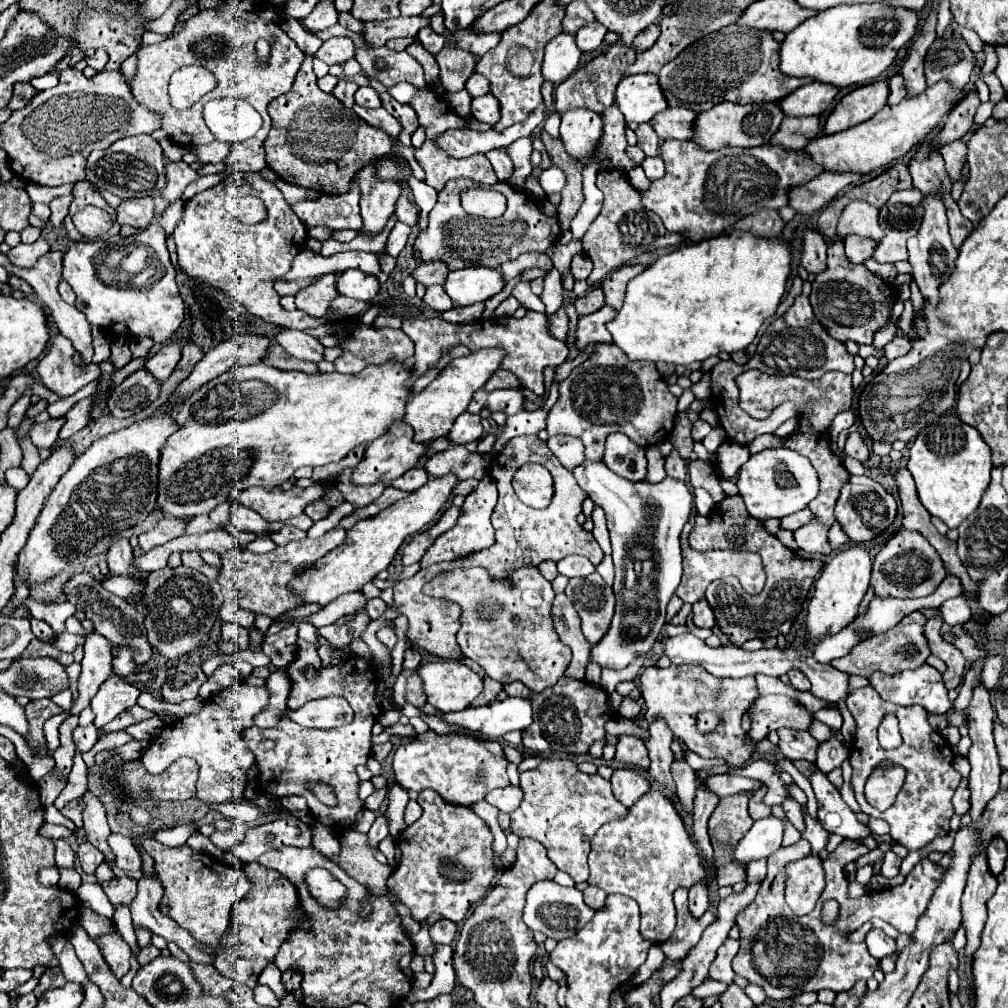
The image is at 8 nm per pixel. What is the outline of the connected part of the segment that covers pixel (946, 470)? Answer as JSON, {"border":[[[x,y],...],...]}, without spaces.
{"border":[[[953,413],[941,415],[919,431],[911,443],[907,467],[917,483],[923,507],[951,529],[959,527],[961,521],[965,521],[977,509],[985,487],[989,487],[993,469],[989,447],[981,435],[977,435],[977,429],[963,423]]]}

